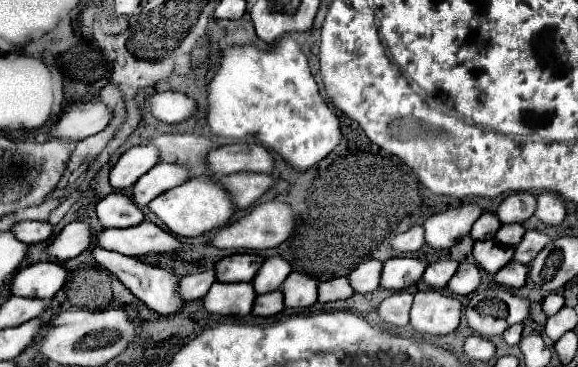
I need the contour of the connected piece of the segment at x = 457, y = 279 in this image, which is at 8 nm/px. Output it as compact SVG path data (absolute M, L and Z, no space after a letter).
M460 263L458 273L450 279L448 289L454 295L470 295L476 291L476 287L480 285L480 271L476 265L470 263Z

